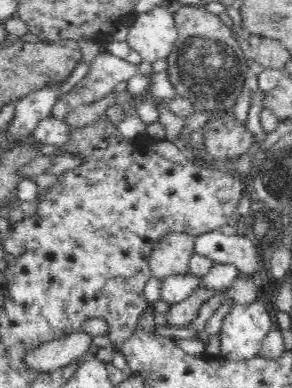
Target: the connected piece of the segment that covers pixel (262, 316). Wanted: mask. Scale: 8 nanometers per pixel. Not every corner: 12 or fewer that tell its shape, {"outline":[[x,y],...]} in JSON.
{"outline":[[261,299],[233,304],[222,321],[219,356],[259,356],[271,328]]}

